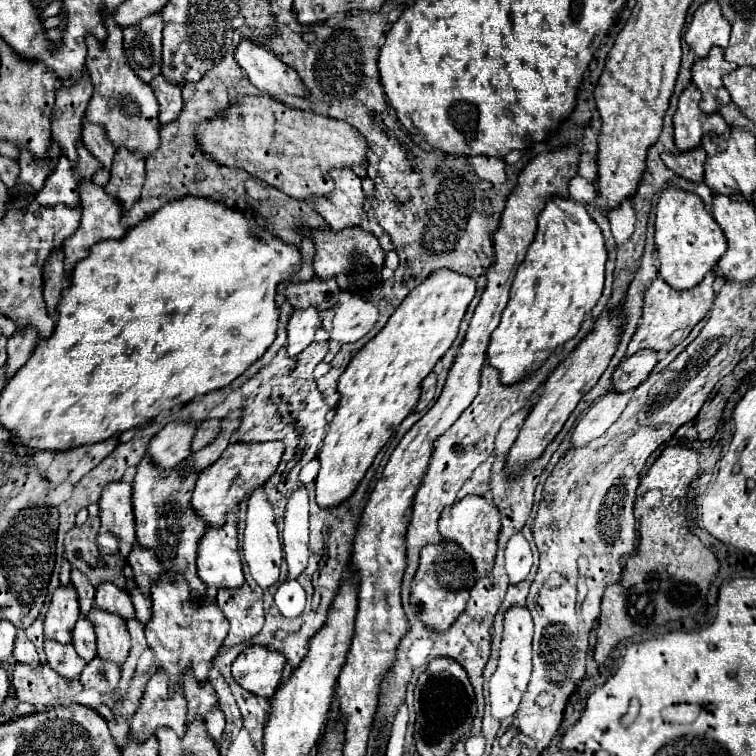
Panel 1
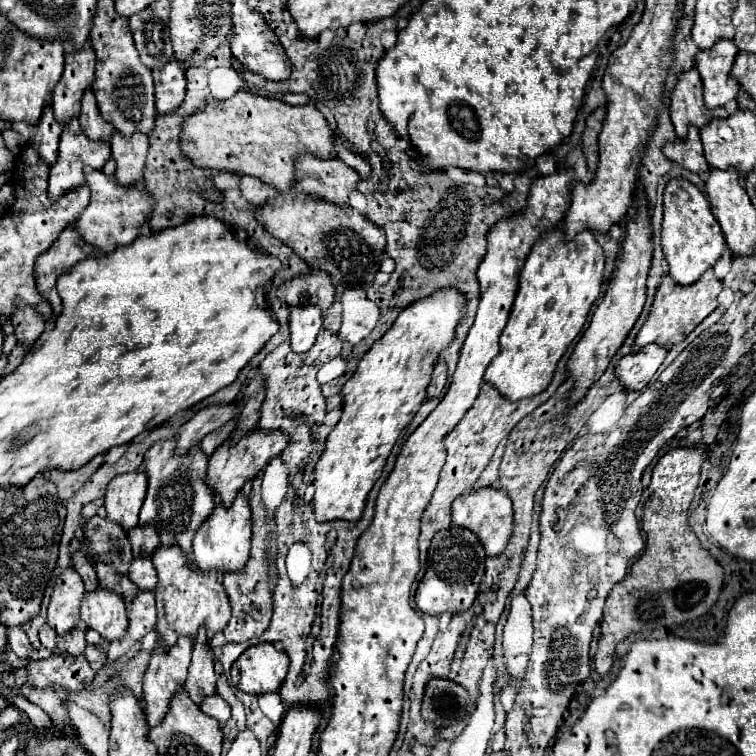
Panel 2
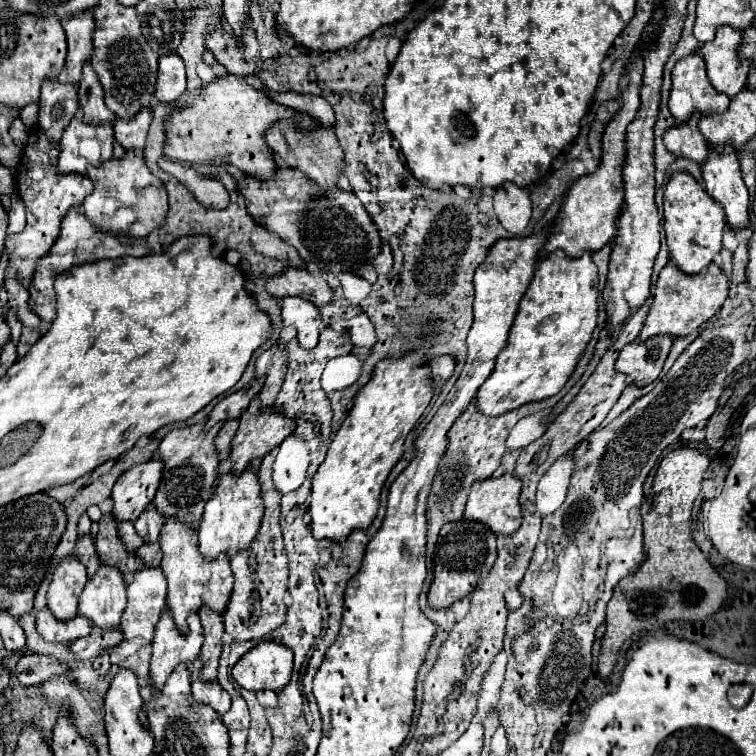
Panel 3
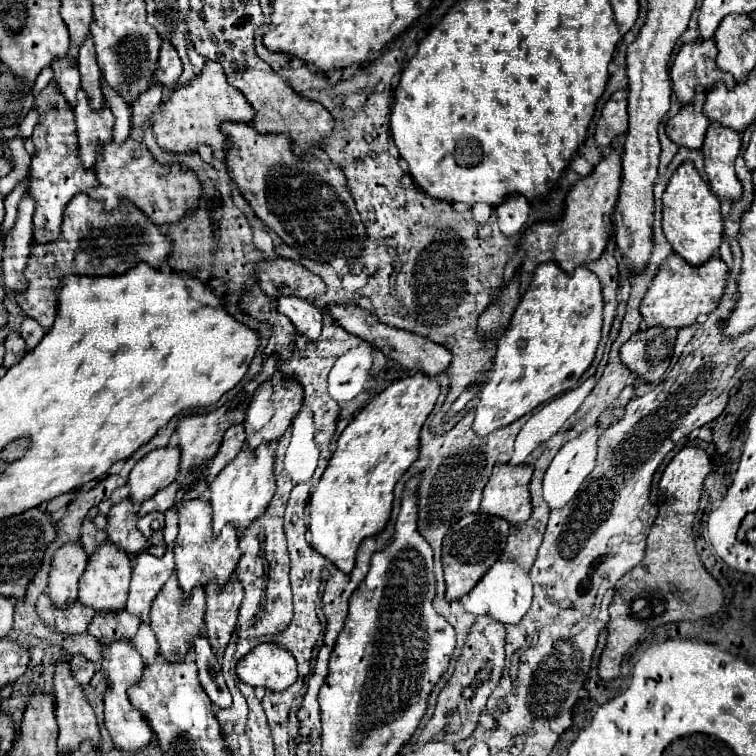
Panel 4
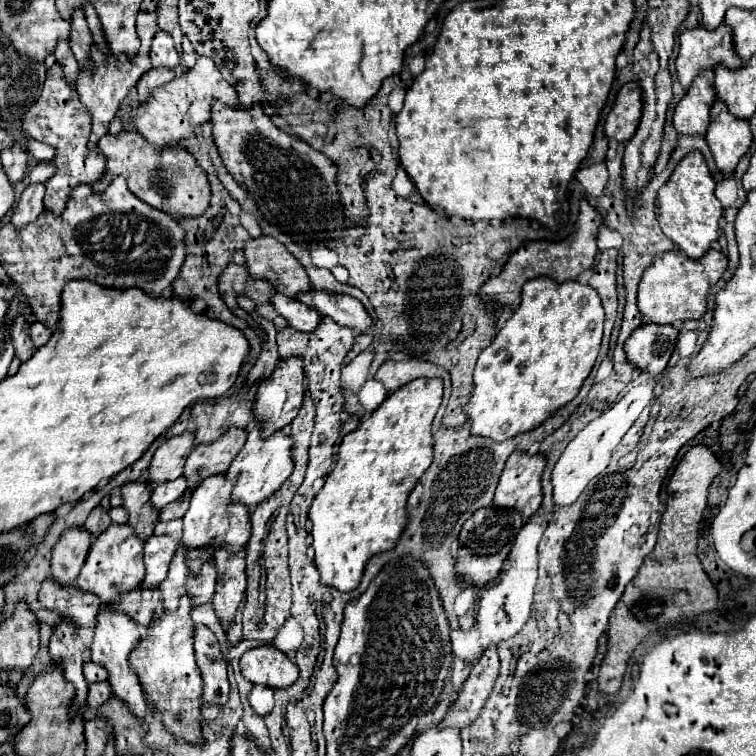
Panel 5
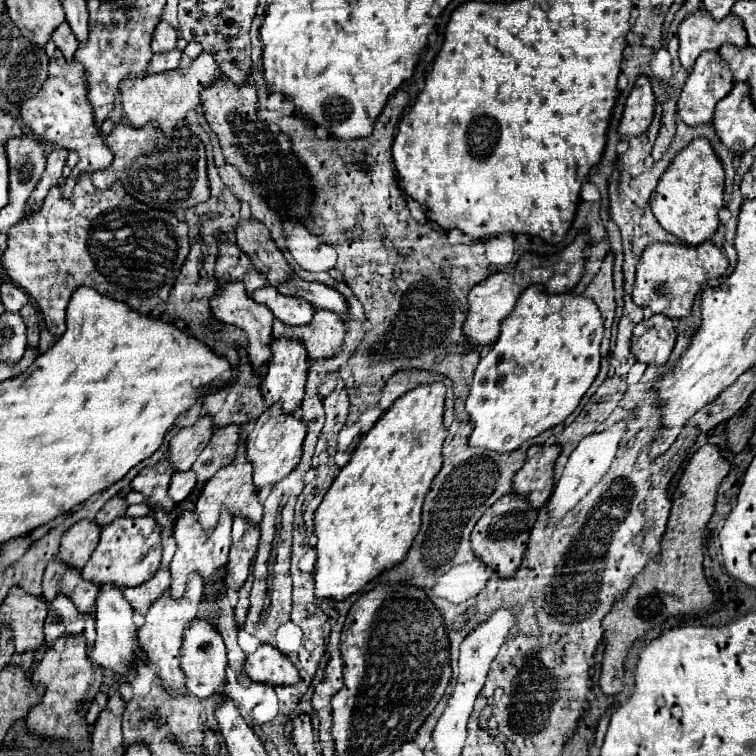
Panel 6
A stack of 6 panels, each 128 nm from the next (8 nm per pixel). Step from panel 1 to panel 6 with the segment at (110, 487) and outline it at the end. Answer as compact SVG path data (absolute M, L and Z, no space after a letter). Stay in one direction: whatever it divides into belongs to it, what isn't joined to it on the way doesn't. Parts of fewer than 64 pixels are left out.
M212 416L198 418L198 422L194 422L192 426L182 428L170 440L170 456L168 456L168 460L172 460L176 464L178 472L190 470L192 464L196 462L196 458L200 456L200 452L204 450L204 446L210 442L212 434L214 434Z

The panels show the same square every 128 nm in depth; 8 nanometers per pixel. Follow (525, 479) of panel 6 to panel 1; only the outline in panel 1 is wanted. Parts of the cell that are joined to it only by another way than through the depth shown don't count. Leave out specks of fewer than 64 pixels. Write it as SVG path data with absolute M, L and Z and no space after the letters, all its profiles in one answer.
M466 496L452 506L444 508L440 516L440 534L446 540L456 540L468 554L472 556L476 564L476 574L486 576L492 570L494 558L496 558L496 546L498 546L498 534L500 534L500 512L498 508L488 502L484 496Z

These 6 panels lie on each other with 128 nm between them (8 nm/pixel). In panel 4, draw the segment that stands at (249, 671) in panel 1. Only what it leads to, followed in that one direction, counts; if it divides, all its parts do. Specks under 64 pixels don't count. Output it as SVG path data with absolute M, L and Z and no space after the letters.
M258 644L236 664L238 678L248 686L280 692L298 678L296 660L278 644Z

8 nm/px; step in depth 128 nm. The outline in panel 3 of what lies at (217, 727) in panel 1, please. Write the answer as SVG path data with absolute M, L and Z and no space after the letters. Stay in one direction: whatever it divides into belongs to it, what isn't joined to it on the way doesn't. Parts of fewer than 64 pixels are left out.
M200 656L190 664L190 674L192 674L192 694L198 702L212 706L220 716L228 712L230 708L230 694L218 684L218 680L206 682L202 678L202 662Z

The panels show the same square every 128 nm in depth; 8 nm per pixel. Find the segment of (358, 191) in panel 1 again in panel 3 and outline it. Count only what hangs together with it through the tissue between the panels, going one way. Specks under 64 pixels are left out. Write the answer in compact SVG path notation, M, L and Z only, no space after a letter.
M278 120L276 124L272 124L268 128L268 132L264 134L268 148L280 158L284 160L284 164L288 164L290 168L298 168L302 170L306 176L310 176L316 184L320 184L322 188L330 188L336 186L338 174L344 170L344 154L342 148L338 144L338 138L332 130L324 128L320 124L320 128L316 132L300 132L298 124L294 120Z

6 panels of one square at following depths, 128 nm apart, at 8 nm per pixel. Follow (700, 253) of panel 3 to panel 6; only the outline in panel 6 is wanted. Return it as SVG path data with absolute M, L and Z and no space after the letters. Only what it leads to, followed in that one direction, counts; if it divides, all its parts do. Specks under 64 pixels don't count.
M696 138L672 158L664 176L650 196L650 208L662 228L690 246L712 238L720 220L718 210L724 206L724 166L706 138Z

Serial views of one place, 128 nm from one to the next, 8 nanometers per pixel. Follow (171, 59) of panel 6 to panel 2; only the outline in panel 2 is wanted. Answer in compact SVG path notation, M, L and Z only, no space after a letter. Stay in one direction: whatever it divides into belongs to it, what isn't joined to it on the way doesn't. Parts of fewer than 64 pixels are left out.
M114 130L110 144L112 144L112 158L118 162L116 166L118 184L134 184L144 172L148 136L134 132L130 138L126 138L118 130Z

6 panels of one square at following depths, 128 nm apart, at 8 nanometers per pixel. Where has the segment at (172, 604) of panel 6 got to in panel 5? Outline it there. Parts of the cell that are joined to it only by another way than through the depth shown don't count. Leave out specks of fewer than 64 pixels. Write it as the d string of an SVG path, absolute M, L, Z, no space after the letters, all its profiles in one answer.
M184 594L184 598L180 598L178 610L174 612L162 610L146 628L146 636L140 638L140 642L132 650L130 664L136 670L140 684L150 698L150 704L162 710L166 728L176 738L202 744L202 728L200 728L202 680L194 660L194 648L192 648L194 622L190 618L190 612L192 612L190 594Z

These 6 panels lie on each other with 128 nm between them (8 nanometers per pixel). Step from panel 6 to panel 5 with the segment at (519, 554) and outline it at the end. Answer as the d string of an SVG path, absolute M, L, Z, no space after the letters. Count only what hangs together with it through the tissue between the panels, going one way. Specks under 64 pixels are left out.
M488 506L480 508L462 528L460 532L460 548L458 548L458 562L456 570L462 574L462 580L470 584L480 584L486 586L488 582L496 580L498 574L502 572L504 560L508 558L512 550L512 540L518 536L522 526L526 524L526 518L516 512L514 508L498 508L498 506Z

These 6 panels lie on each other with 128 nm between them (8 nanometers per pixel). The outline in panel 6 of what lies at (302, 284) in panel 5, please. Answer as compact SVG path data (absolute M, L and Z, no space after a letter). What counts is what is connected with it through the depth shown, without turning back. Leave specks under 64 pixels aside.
M240 220L236 226L236 244L250 256L256 270L264 274L272 286L278 286L294 272L268 236L268 228L258 220Z

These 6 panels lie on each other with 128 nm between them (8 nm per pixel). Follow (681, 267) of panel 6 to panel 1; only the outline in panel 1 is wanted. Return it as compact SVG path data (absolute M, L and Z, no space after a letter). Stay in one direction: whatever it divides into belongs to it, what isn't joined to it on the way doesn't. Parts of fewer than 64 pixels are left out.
M708 272L704 276L704 280L690 290L674 290L662 278L656 278L646 290L642 322L640 322L636 334L632 336L630 344L628 344L626 356L630 358L632 354L636 354L642 348L652 348L656 352L668 352L674 346L678 346L690 334L690 330L708 314L708 310L714 302L712 284L714 284L714 274L712 272Z

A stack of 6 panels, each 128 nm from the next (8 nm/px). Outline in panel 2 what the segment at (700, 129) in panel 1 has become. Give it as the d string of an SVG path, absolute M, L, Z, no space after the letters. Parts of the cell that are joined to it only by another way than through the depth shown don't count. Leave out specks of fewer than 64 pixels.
M690 68L678 76L678 82L670 96L670 118L676 126L676 136L684 138L688 126L706 126L712 118L728 118L728 108L706 108L704 86L696 68Z

